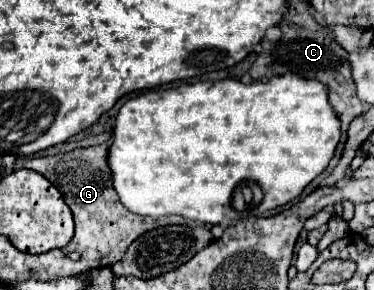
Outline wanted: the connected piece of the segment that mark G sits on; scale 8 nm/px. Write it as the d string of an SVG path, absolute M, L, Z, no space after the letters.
M105 142L99 146L81 148L81 150L73 150L73 152L65 152L65 154L57 154L57 156L27 158L23 162L25 168L41 172L45 178L49 178L51 184L57 186L59 192L63 194L65 204L71 208L73 220L75 220L75 236L63 248L63 252L69 254L69 252L77 250L81 254L81 258L77 262L79 272L115 264L117 260L123 258L129 244L147 230L167 226L167 224L187 224L187 220L181 216L143 218L143 216L129 212L121 204L121 200L113 188L113 178L111 178L109 164L107 164L107 152L109 152L109 144Z

